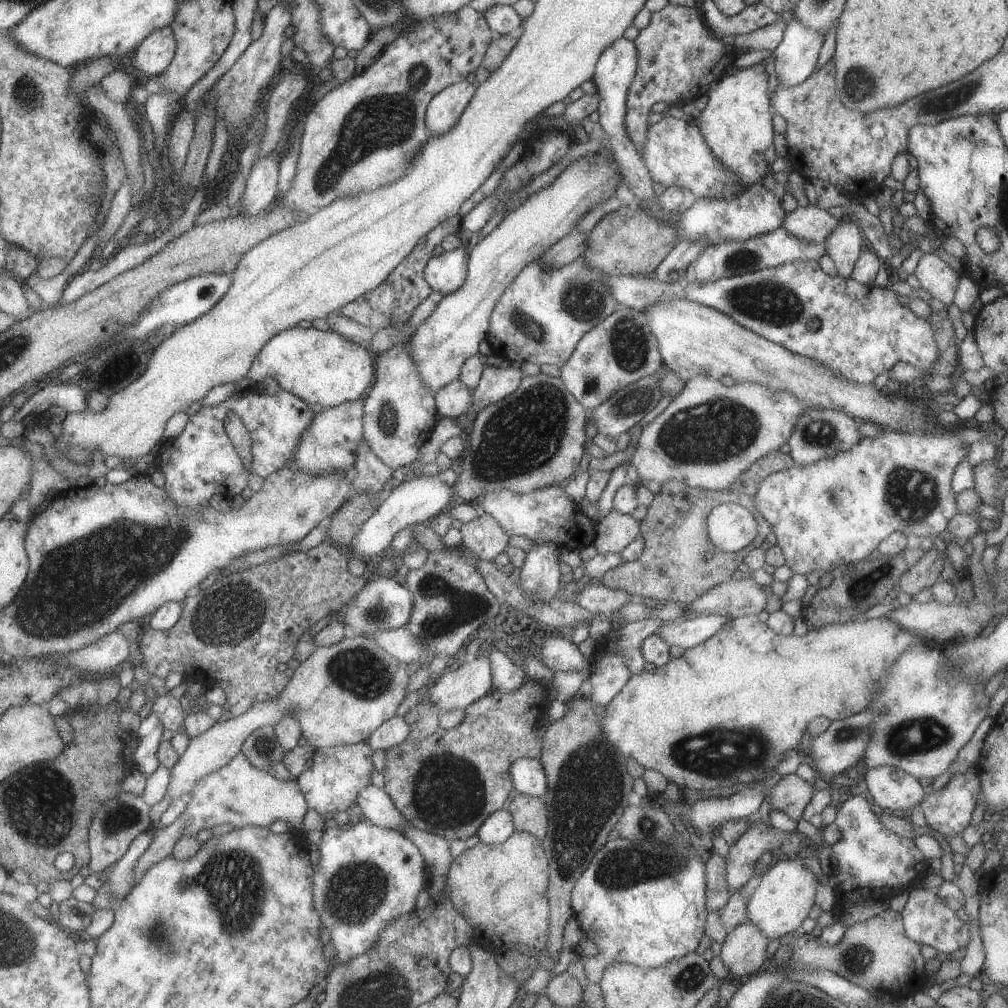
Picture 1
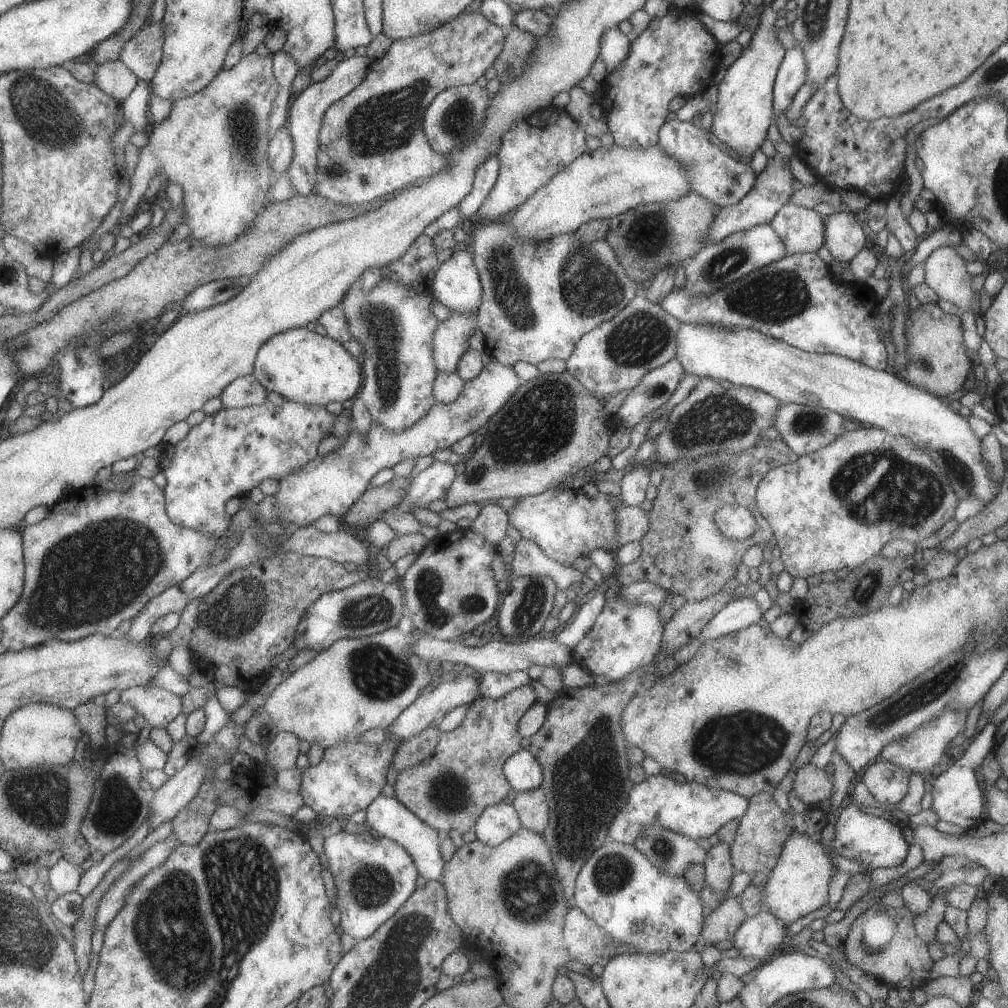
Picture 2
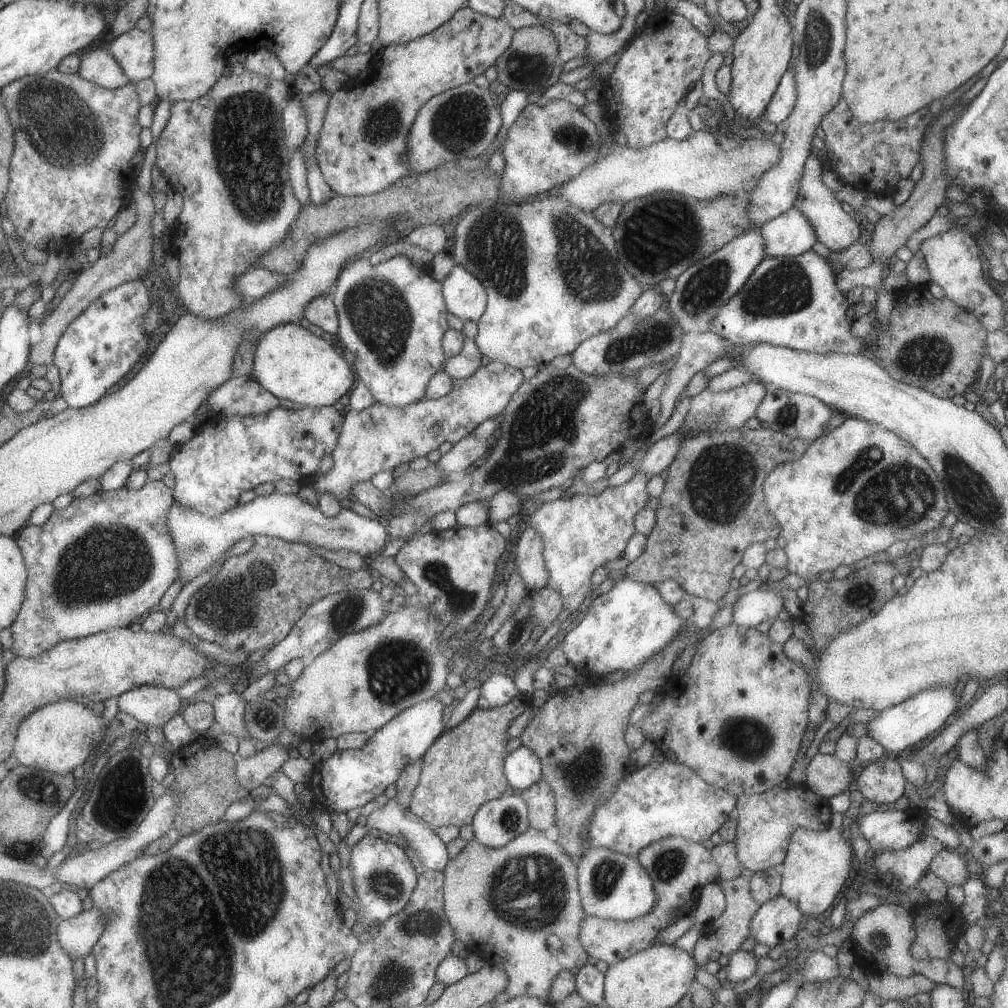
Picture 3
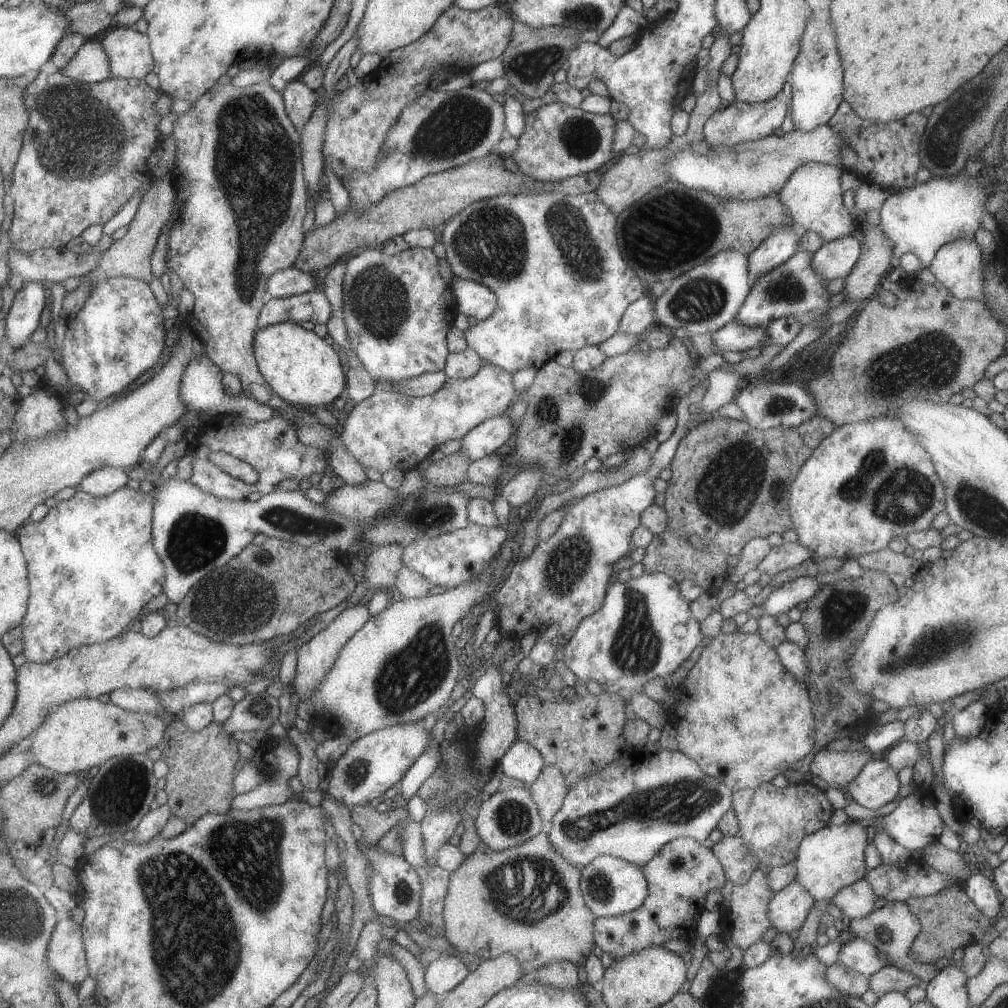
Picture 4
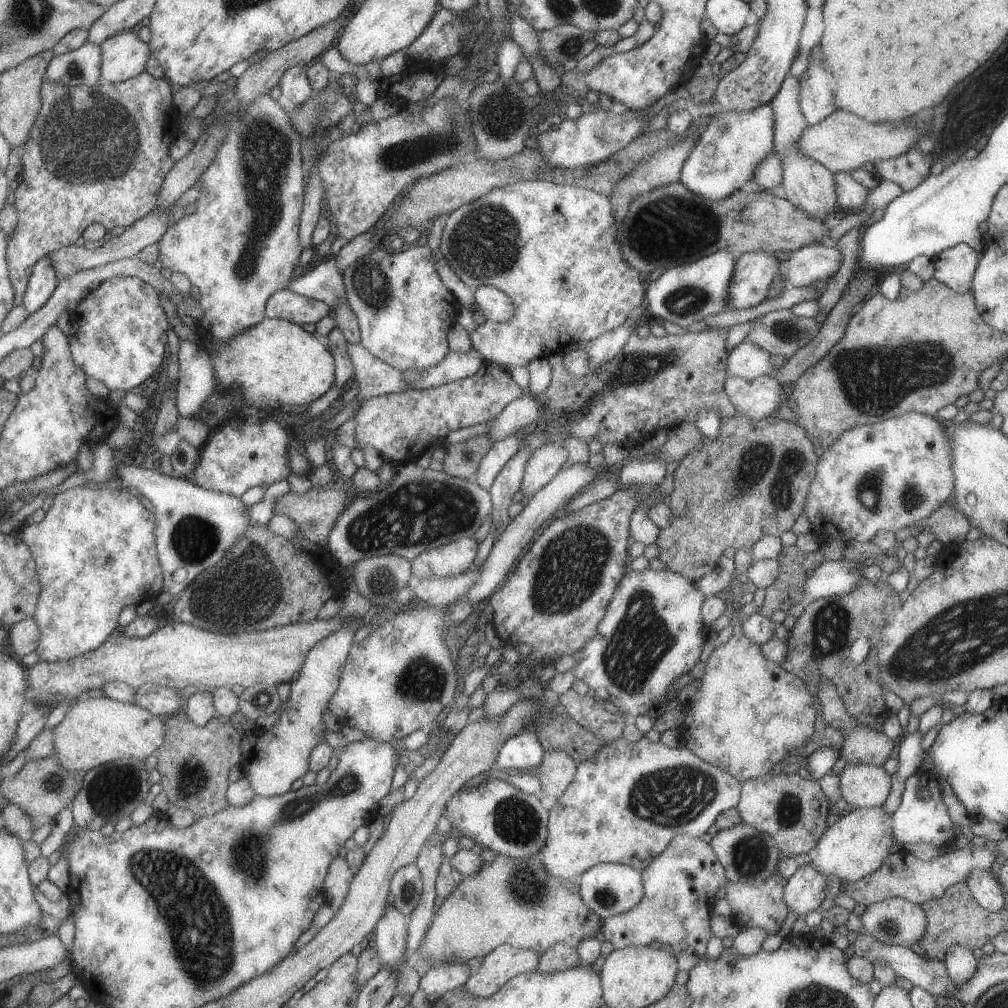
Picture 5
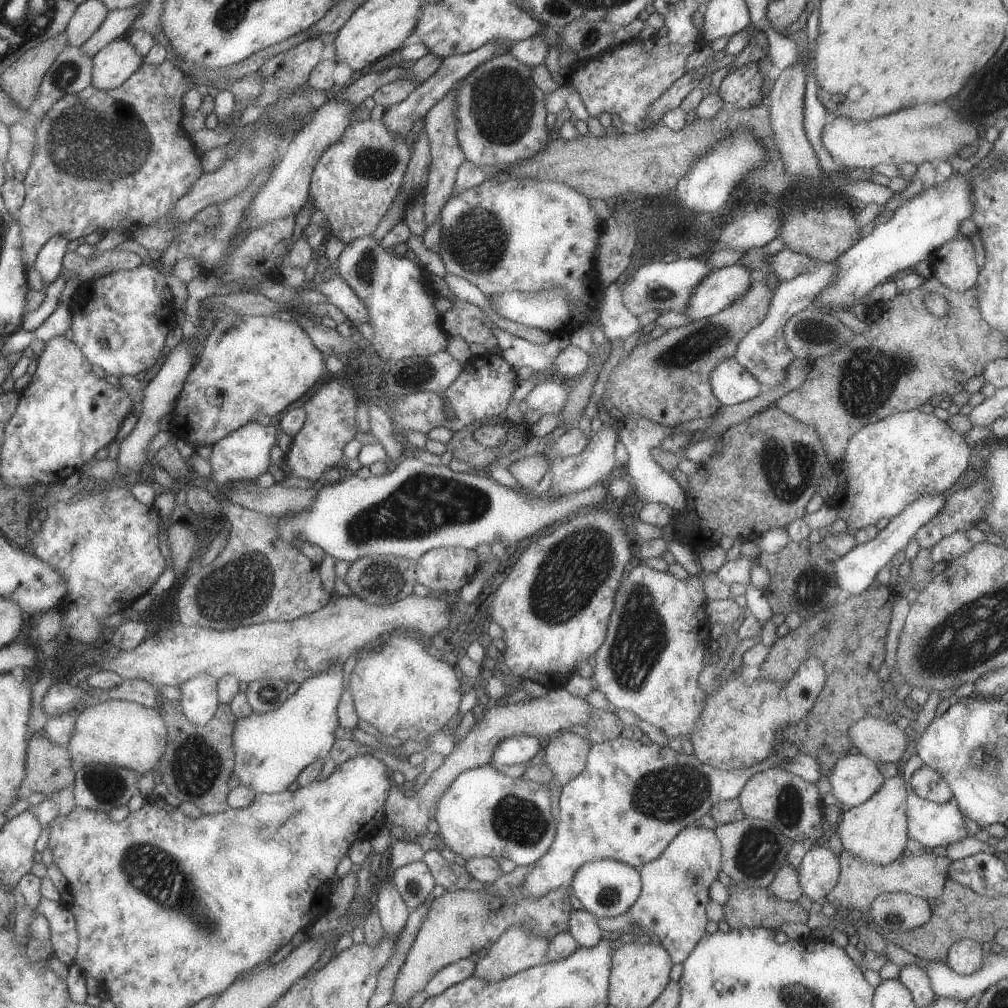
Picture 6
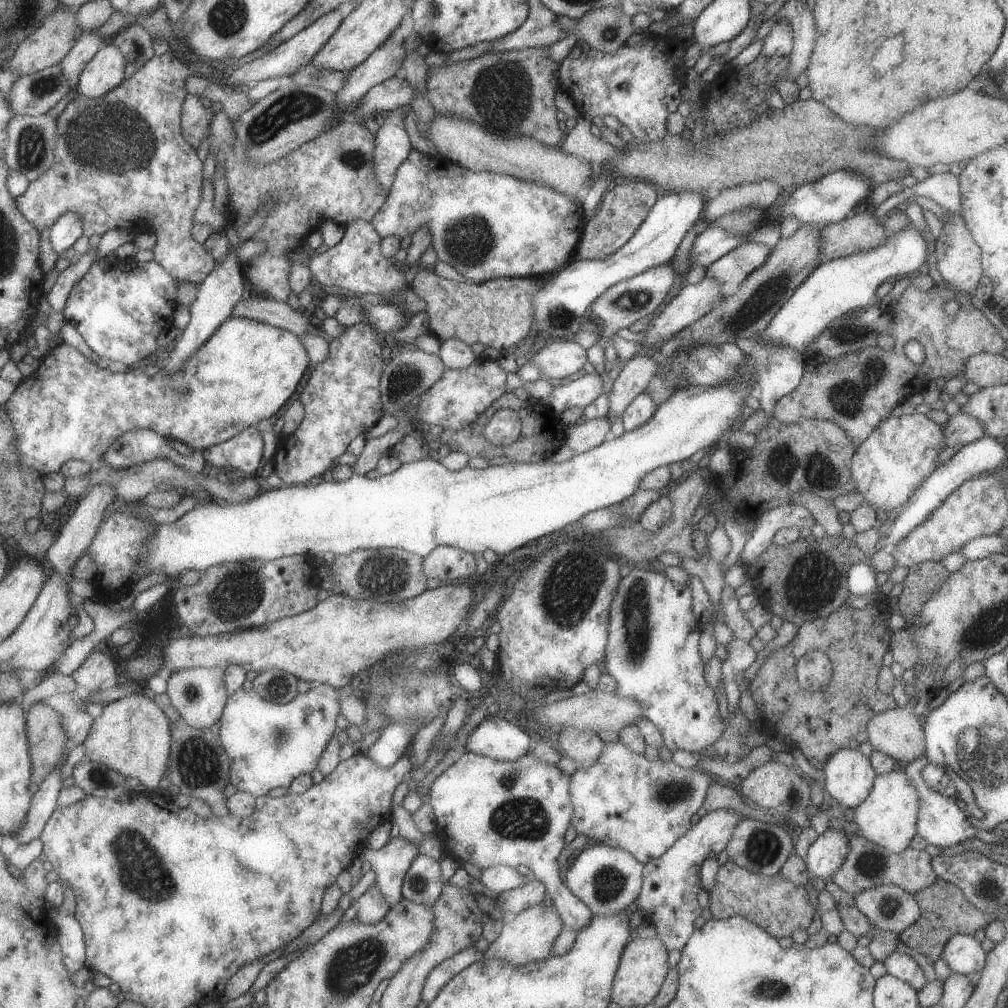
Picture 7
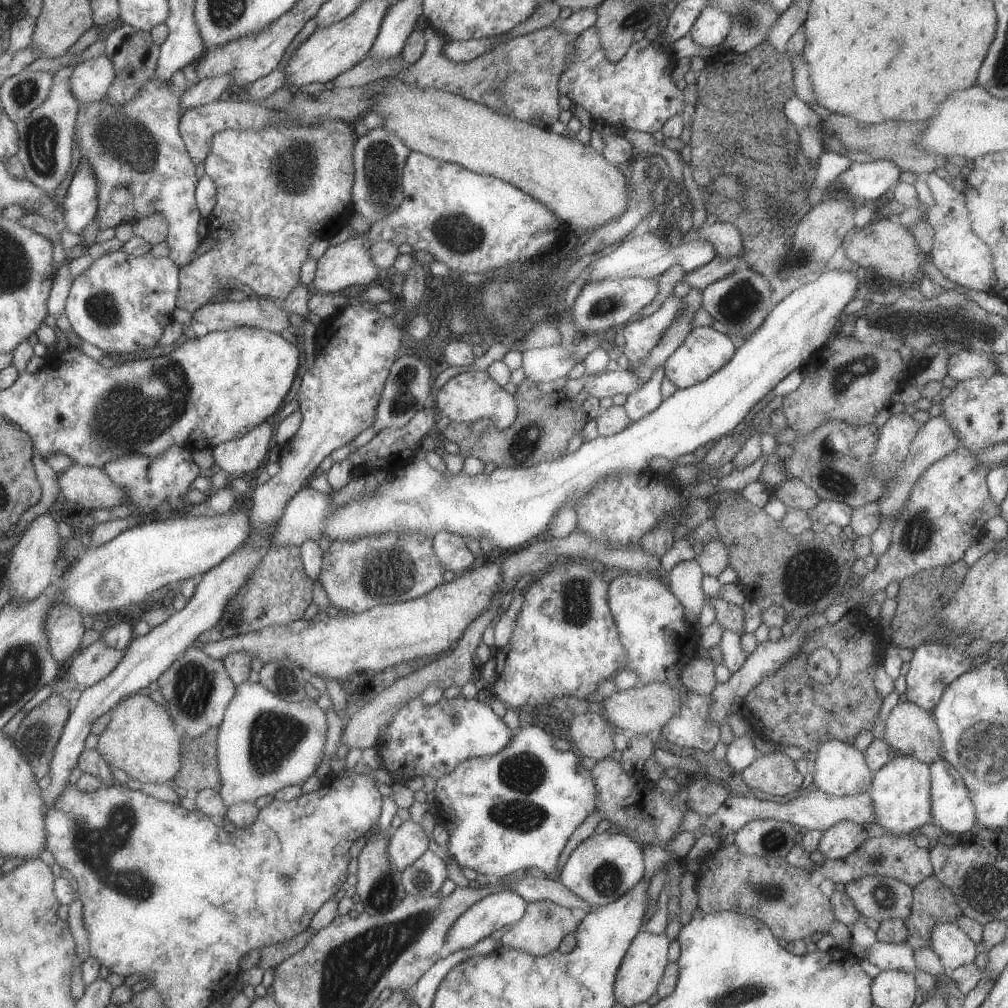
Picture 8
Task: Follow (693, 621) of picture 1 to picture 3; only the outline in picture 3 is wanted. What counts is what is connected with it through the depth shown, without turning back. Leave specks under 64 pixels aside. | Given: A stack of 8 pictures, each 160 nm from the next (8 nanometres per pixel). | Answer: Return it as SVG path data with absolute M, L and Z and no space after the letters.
M755 589L743 593L736 600L732 620L736 625L753 629L763 620L775 619L783 607L781 591Z

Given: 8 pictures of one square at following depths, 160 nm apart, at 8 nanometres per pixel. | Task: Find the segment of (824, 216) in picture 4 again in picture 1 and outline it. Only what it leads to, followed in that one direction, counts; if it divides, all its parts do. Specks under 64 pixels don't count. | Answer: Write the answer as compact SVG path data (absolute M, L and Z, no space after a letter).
M848 215L830 230L823 244L825 253L834 262L837 274L850 278L854 262L865 248L864 236L859 232L858 223Z

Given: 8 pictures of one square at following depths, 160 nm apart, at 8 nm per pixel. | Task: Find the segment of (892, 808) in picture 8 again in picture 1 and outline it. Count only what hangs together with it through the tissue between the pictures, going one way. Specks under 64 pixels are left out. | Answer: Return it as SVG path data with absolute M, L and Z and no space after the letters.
M795 857L776 861L771 868L763 872L755 883L746 906L747 921L751 921L767 938L768 942L788 932L800 930L800 924L807 918L809 908L813 906L817 878Z

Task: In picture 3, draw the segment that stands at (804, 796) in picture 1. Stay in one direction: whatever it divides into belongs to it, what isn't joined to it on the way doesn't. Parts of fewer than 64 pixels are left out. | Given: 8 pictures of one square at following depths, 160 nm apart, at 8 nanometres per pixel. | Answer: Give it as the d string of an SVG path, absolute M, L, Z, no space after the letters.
M816 753L806 766L804 787L811 789L817 796L829 798L849 791L853 771L849 763L837 760L835 755Z

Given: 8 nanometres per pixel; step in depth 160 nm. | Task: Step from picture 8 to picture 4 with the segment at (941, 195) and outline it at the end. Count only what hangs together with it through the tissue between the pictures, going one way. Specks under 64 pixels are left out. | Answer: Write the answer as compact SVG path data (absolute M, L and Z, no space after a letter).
M957 239L944 244L926 269L959 300L978 300L986 306L982 295L981 251L975 240Z

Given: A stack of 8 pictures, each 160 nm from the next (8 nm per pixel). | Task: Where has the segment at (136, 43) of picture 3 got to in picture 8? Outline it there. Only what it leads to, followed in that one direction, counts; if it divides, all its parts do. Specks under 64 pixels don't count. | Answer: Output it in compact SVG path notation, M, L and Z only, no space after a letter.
M103 54L73 66L68 87L79 102L101 101L105 99L113 75L113 65Z

